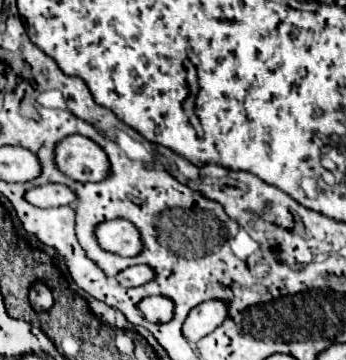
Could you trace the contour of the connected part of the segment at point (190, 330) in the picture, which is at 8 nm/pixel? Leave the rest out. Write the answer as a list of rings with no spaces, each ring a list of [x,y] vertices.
[[[202,302],[196,308],[192,308],[182,324],[182,336],[188,342],[198,342],[206,334],[210,334],[224,318],[228,316],[228,304],[226,302]]]

